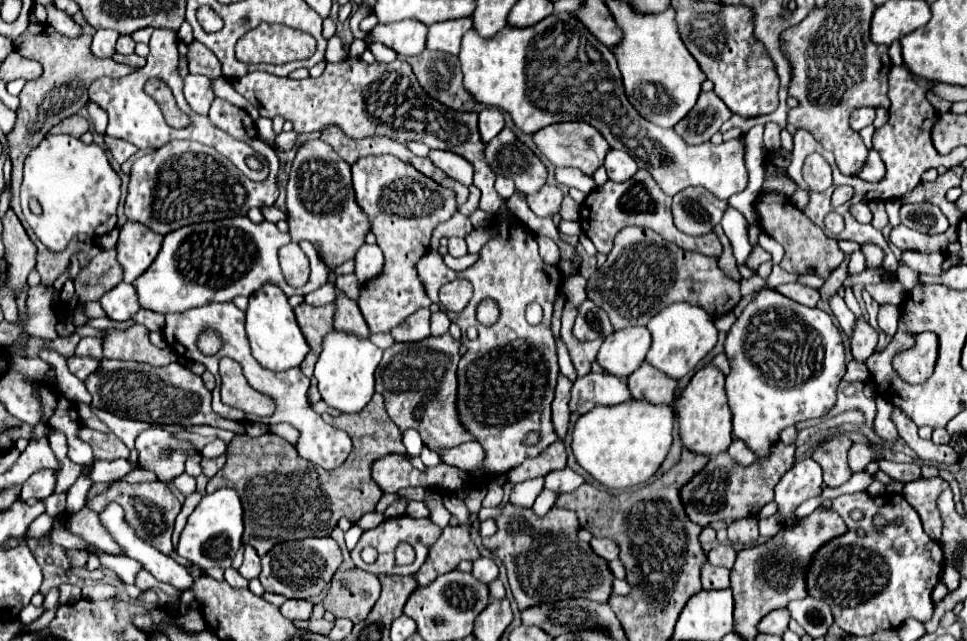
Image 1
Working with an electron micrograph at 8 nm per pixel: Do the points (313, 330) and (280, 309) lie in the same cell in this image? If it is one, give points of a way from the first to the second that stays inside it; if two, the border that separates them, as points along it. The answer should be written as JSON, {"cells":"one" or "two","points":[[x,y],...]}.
{"cells":"two","points":[[293,308],[296,320],[311,348],[310,353],[304,358],[300,367]]}

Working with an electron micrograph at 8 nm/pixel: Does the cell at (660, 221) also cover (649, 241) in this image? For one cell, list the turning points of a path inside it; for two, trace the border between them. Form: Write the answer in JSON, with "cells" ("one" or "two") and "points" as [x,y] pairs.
{"cells":"two","points":[[607,255],[612,251],[616,234],[628,226],[651,228],[654,232],[660,234],[662,238],[677,244],[684,250],[705,254]]}

